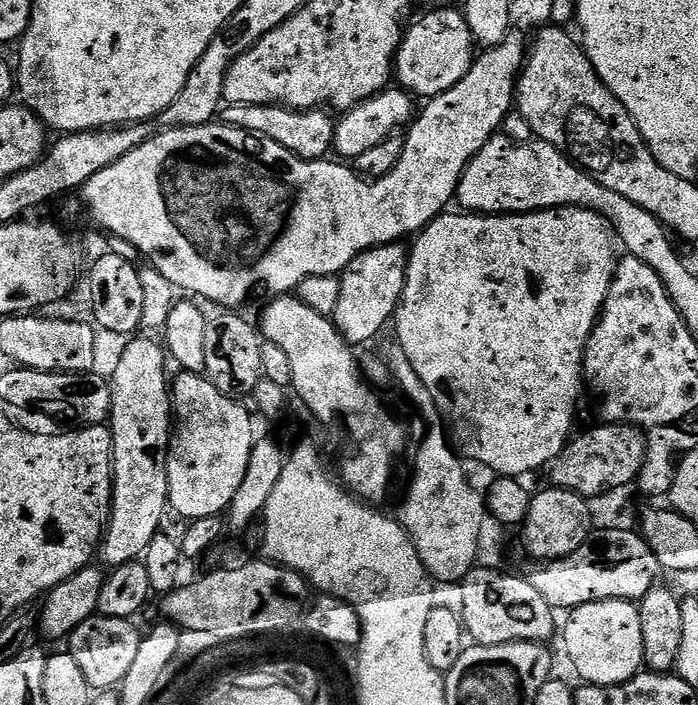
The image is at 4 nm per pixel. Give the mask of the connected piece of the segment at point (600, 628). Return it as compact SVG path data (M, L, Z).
M595 600L571 609L567 613L568 621L563 621L564 648L568 651L568 660L576 667L583 683L598 688L609 688L615 684L624 684L637 676L644 668L644 647L642 646L642 618L639 607L630 600Z

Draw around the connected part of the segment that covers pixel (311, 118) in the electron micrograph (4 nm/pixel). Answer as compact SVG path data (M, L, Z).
M228 104L221 107L218 116L221 121L235 128L241 128L247 132L253 132L256 136L265 136L278 146L286 146L298 158L303 160L322 160L333 151L334 139L336 137L336 125L333 117L328 117L329 113L324 110L293 110L291 108L281 108L279 104Z

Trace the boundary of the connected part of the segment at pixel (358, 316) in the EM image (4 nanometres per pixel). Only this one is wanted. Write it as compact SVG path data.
M400 242L380 244L355 256L339 273L342 294L338 294L338 306L334 306L330 319L348 345L357 346L374 339L395 317L408 273L409 249L404 246Z

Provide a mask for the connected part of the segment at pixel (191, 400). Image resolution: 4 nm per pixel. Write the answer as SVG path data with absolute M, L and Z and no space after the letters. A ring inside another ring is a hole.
M181 371L170 384L174 425L166 456L169 509L185 521L221 515L246 476L256 441L249 412L201 373Z

